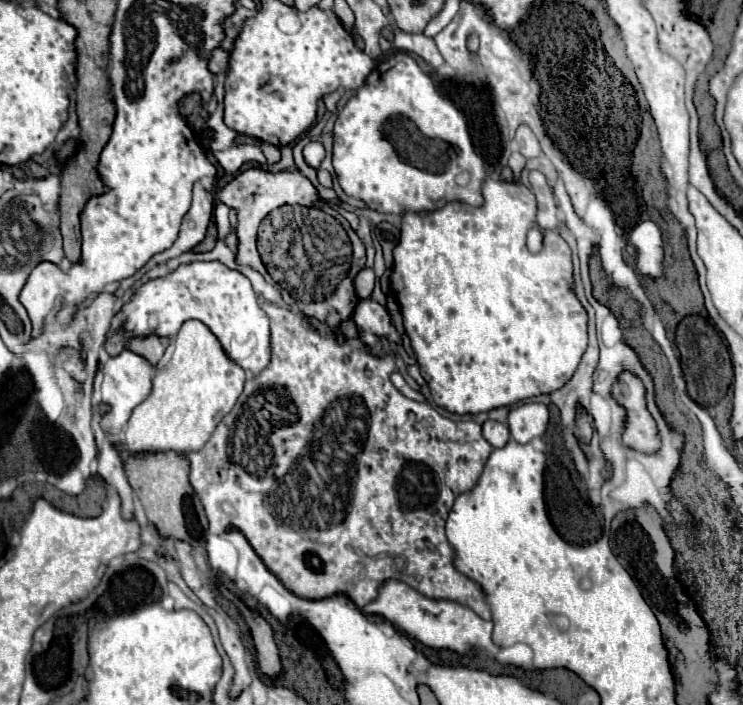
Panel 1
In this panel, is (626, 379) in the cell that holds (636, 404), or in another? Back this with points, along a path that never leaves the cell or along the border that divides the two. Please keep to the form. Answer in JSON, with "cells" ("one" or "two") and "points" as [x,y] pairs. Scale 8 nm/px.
{"cells":"one","points":[[636,392]]}

